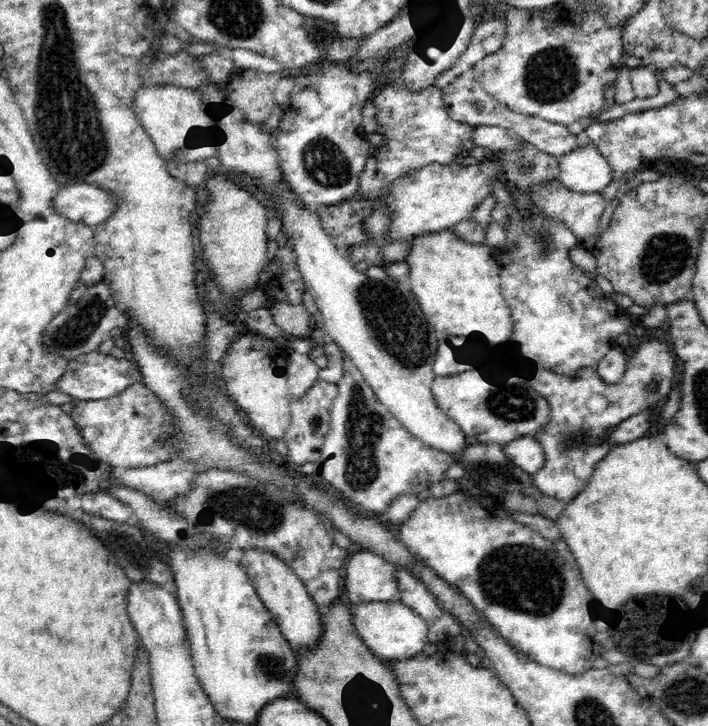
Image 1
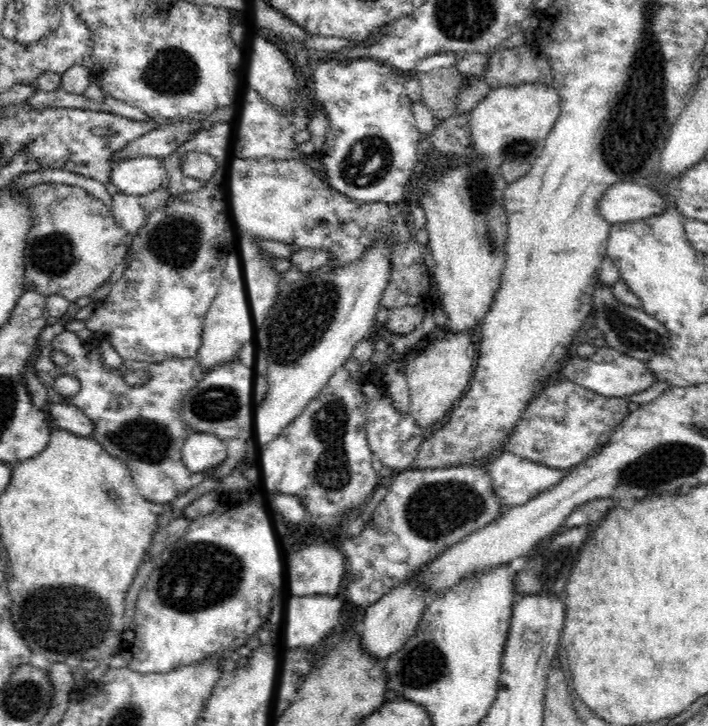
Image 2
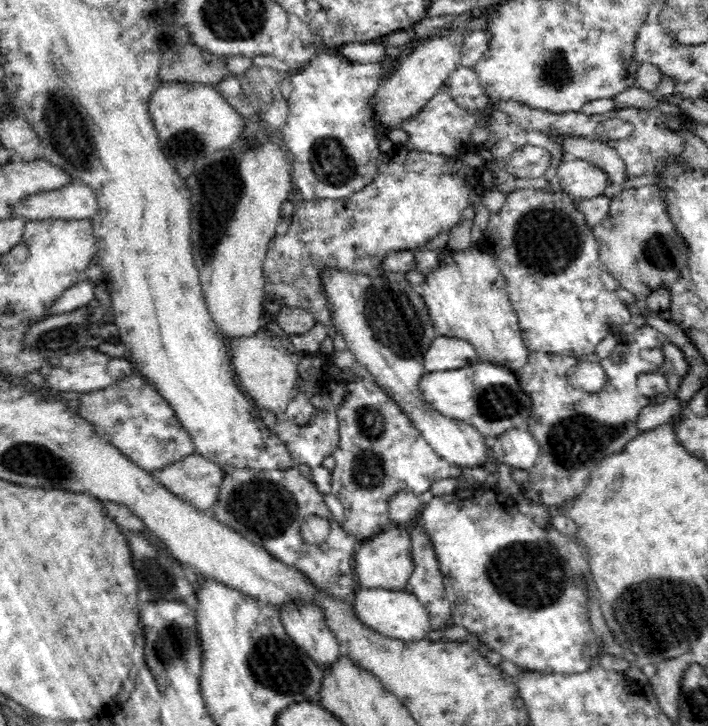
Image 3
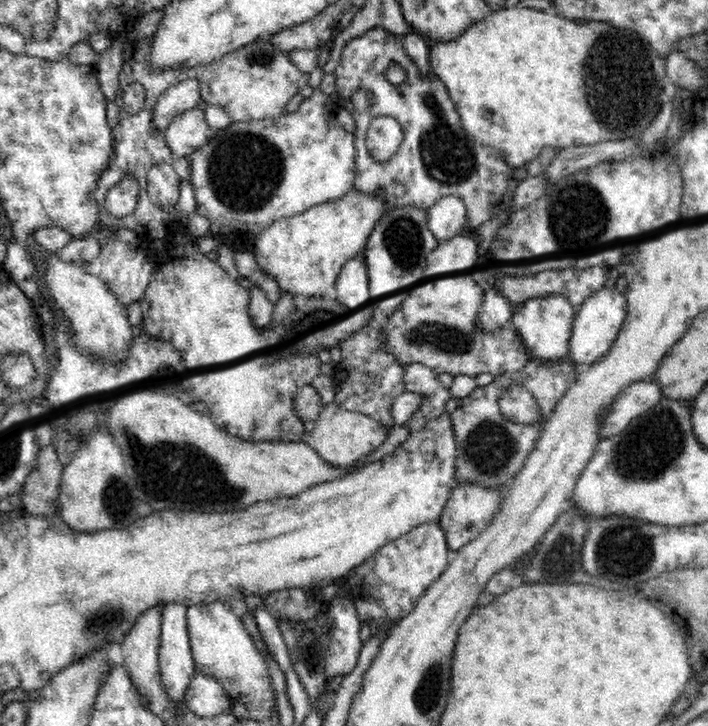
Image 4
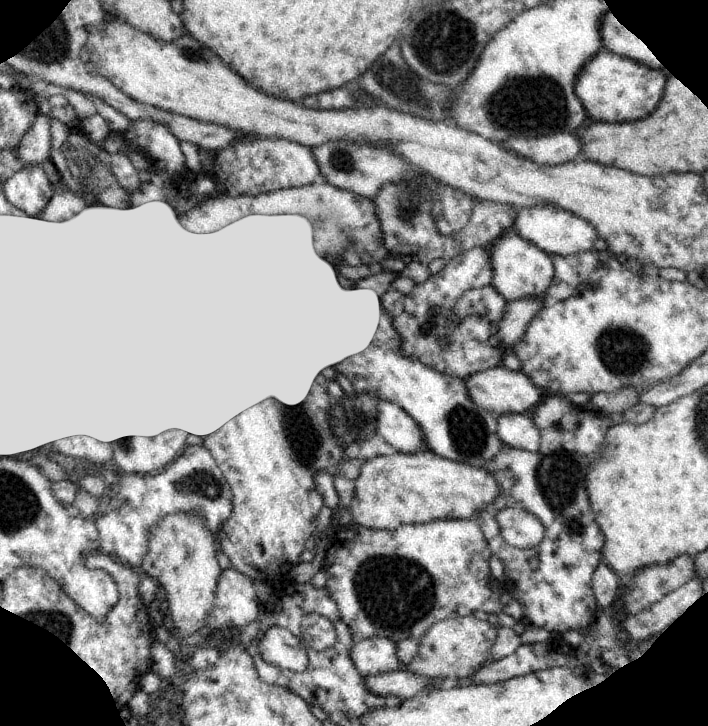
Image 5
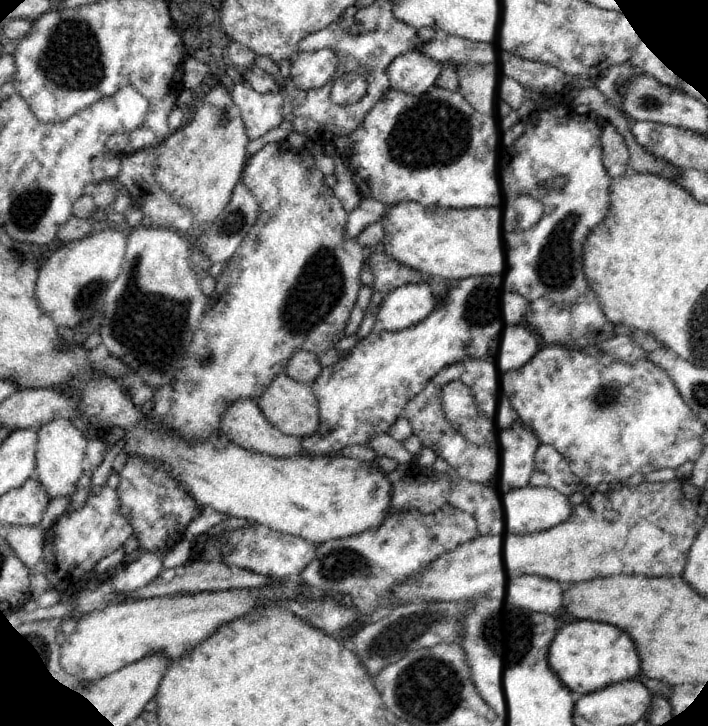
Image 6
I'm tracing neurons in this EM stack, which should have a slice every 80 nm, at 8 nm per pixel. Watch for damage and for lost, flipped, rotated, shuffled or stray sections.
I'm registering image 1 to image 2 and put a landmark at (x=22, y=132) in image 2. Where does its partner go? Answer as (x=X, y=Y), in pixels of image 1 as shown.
(x=696, y=132)

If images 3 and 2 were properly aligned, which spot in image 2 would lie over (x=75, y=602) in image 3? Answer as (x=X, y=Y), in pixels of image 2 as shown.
(x=625, y=602)

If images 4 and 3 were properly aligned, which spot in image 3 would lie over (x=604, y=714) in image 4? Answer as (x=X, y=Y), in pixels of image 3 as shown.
(x=14, y=635)

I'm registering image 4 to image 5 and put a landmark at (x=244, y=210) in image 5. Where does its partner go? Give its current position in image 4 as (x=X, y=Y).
(x=363, y=541)

